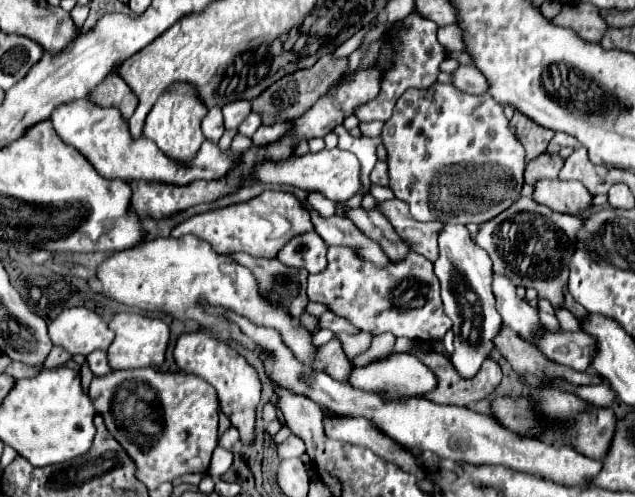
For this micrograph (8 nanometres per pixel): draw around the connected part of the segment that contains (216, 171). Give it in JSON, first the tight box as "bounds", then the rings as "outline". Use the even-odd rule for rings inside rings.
{"bounds":[51,97,239,185],"outline":[[[89,97],[75,99],[71,103],[63,103],[59,109],[53,111],[51,123],[63,141],[67,141],[71,147],[79,149],[103,177],[111,177],[111,179],[115,179],[115,177],[123,179],[123,181],[145,179],[145,181],[161,181],[161,183],[173,183],[173,185],[189,185],[195,179],[209,181],[209,179],[219,179],[221,175],[227,175],[239,159],[237,153],[233,153],[233,151],[221,153],[215,143],[205,141],[201,145],[195,161],[189,167],[179,165],[179,163],[171,161],[169,157],[165,157],[159,151],[159,147],[155,143],[151,143],[149,139],[145,139],[145,137],[131,139],[127,121],[121,117],[119,109],[101,107],[101,105],[93,103]]]}

